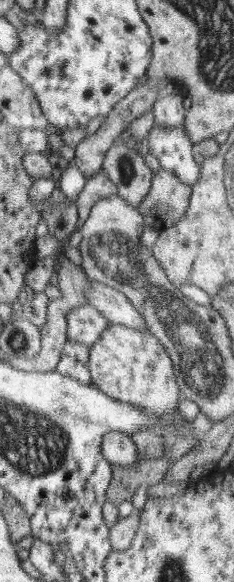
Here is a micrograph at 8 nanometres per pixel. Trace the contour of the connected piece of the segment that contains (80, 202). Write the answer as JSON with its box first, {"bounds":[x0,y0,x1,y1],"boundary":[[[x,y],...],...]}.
{"bounds":[75,171,118,231],"boundary":[[[98,171],[95,175],[88,178],[75,200],[79,219],[75,231],[83,227],[83,223],[89,218],[90,211],[95,203],[104,197],[116,195],[118,193],[117,186],[109,179],[109,176],[103,172]]]}

